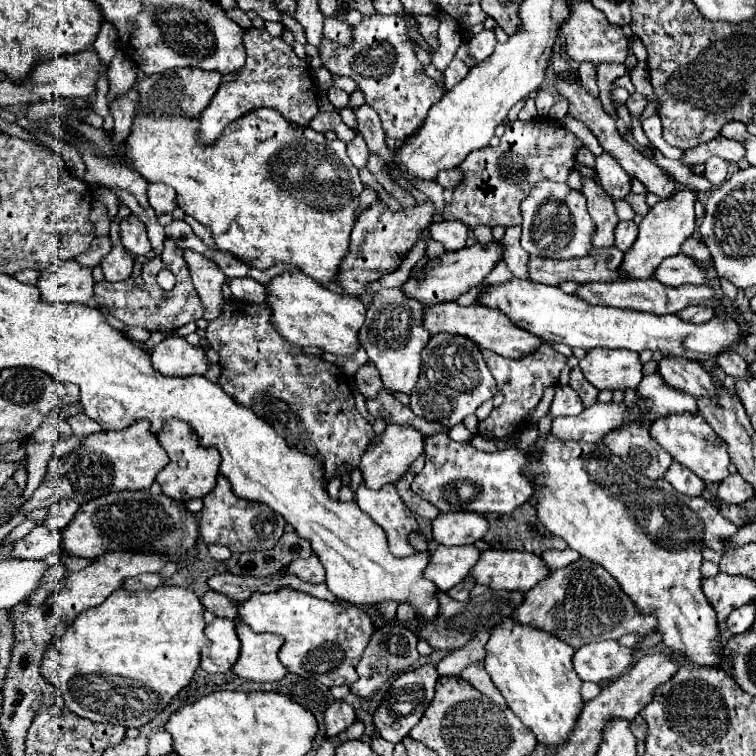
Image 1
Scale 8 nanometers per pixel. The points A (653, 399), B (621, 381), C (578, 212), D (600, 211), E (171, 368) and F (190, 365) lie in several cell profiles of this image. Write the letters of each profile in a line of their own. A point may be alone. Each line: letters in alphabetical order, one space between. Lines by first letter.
A
B
C
D
E F

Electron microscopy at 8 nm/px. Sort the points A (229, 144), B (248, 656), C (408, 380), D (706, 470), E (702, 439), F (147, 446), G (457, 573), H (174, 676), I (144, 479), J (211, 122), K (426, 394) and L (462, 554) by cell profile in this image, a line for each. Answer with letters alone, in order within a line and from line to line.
A
B
C
D E
F I
G L
H
J
K

